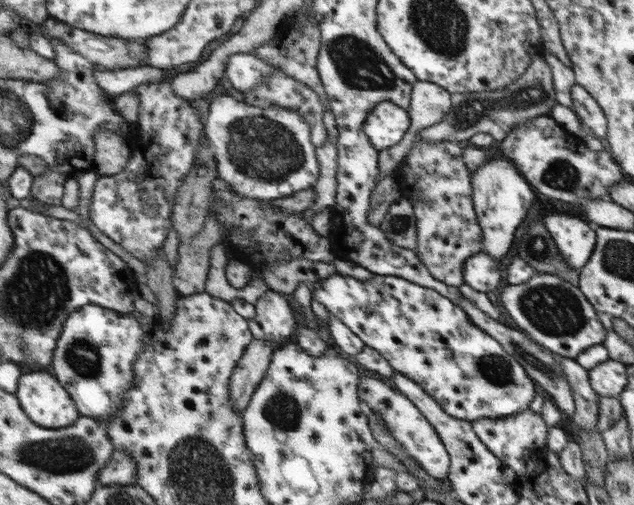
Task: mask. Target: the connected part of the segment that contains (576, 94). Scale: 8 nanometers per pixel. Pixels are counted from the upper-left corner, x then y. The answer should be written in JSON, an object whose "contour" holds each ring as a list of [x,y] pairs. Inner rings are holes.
{"contour":[[[577,83],[571,86],[571,98],[573,101],[571,108],[580,119],[584,129],[595,137],[606,138],[607,119],[595,98]]]}

